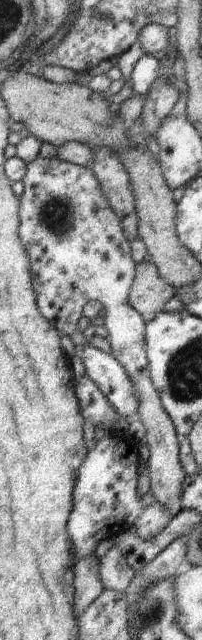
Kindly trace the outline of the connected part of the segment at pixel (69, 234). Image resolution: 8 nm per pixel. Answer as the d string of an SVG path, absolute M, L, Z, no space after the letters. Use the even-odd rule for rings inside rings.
M57 155L53 158L38 156L27 163L24 174L24 191L19 198L19 230L18 235L29 257L29 268L37 295L37 306L42 314L62 335L70 337L74 331L79 331L78 320L82 319L82 307L91 299L102 303L106 309L104 327L108 330L107 340L110 342L111 354L124 366L135 392L138 394L138 418L146 429L146 445L150 449L147 460L150 477L150 493L156 502L162 504L173 518L180 513L185 473L179 460L179 440L170 416L162 407L158 392L152 383L148 371L148 360L145 342L145 319L128 303L129 291L135 278L135 261L131 254L130 240L126 239L122 222L109 201L100 189L94 172L88 167L82 167L62 161Z

